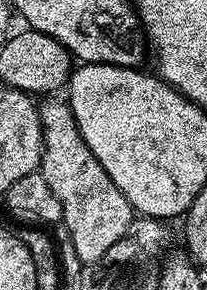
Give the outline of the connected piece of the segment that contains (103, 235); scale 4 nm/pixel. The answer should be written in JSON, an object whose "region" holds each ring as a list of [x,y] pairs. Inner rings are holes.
{"region":[[[46,98],[41,101],[38,117],[42,127],[42,167],[40,169],[44,182],[48,182],[52,194],[60,198],[62,207],[62,224],[72,238],[72,246],[76,246],[76,255],[83,266],[94,264],[128,230],[128,226],[136,218],[136,213],[128,198],[120,194],[116,182],[108,178],[108,170],[96,162],[92,150],[88,150],[88,142],[80,134],[76,126],[76,118],[72,114],[69,103],[65,99]]]}

